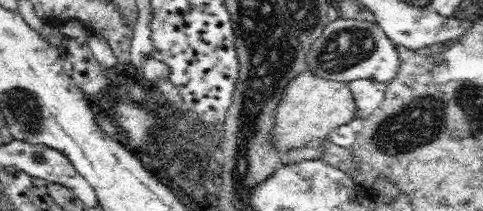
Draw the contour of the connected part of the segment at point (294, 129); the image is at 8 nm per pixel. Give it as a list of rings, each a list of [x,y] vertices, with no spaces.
[[[308,69],[300,72],[282,93],[275,111],[271,143],[277,149],[295,149],[316,144],[328,138],[328,134],[340,125],[355,119],[357,105],[346,82],[316,77]]]

